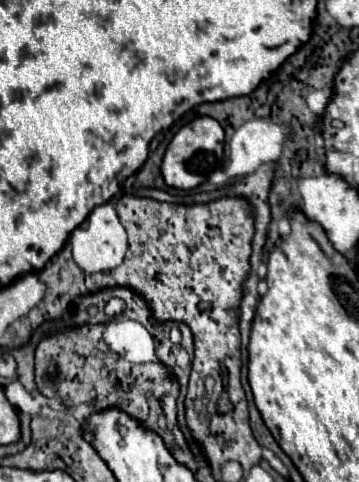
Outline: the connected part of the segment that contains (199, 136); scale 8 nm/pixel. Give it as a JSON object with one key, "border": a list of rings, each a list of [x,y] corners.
{"border":[[[196,117],[188,125],[184,125],[174,139],[170,141],[164,161],[162,161],[162,177],[168,187],[176,189],[194,189],[202,185],[210,173],[224,167],[224,129],[212,117]]]}

